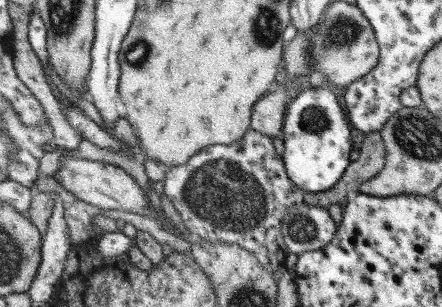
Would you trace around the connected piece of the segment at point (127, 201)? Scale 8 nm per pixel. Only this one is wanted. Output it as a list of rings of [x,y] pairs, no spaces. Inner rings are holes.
[[[65,155],[61,159],[61,167],[58,170],[58,182],[71,194],[77,201],[89,202],[95,208],[103,210],[124,210],[140,215],[151,215],[152,209],[149,207],[147,192],[139,186],[137,180],[133,180],[123,167],[104,163],[77,155]]]

